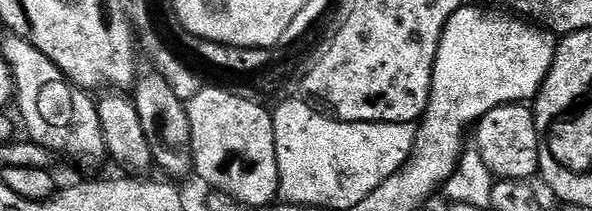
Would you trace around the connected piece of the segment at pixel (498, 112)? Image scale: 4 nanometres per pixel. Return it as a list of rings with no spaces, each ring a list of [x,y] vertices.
[[[527,103],[498,105],[479,119],[474,131],[475,151],[480,153],[482,162],[486,162],[493,177],[502,180],[528,180],[539,173],[540,135],[536,129],[533,109]]]

